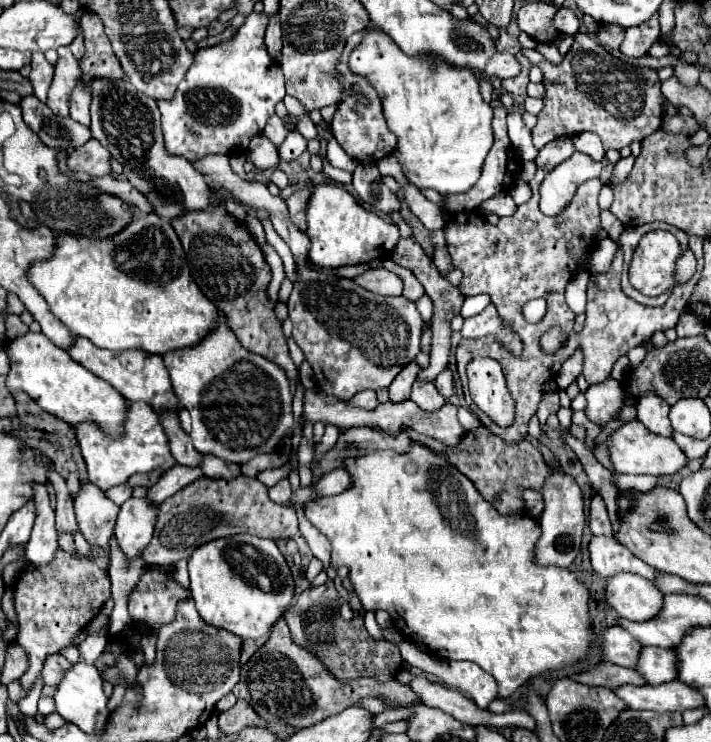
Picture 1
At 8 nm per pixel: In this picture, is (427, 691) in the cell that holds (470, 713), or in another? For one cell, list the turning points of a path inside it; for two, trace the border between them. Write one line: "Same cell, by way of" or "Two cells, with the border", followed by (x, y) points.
Same cell, by way of (470, 708)

